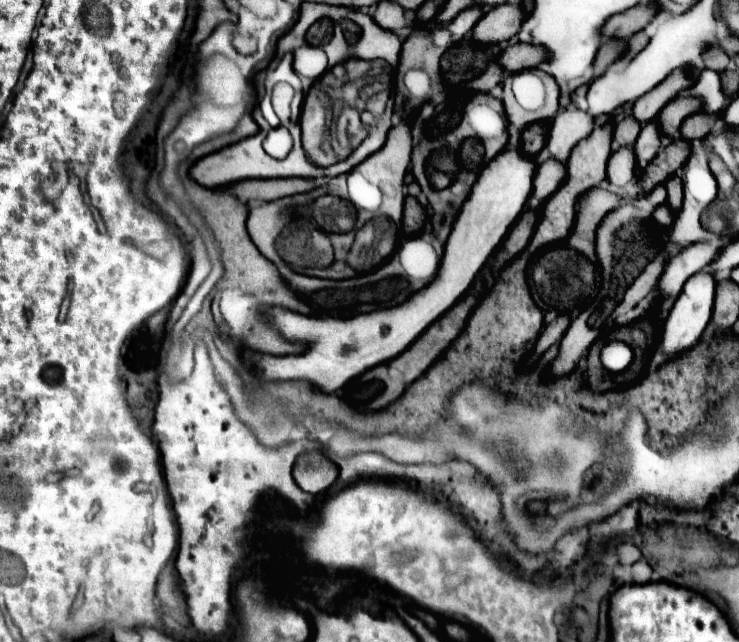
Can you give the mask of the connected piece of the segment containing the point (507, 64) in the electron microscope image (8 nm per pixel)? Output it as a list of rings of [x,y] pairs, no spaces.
[[[516,44],[516,46],[508,46],[500,58],[498,64],[506,70],[506,72],[520,72],[520,70],[528,70],[528,68],[536,68],[540,66],[540,62],[546,60],[546,52],[540,46],[534,44]]]

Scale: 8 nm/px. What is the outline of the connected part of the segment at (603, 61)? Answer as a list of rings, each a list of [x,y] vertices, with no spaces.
[[[604,40],[602,46],[598,48],[596,52],[596,58],[594,58],[594,76],[600,76],[606,72],[606,68],[620,56],[620,50],[618,50],[618,44],[616,40]]]

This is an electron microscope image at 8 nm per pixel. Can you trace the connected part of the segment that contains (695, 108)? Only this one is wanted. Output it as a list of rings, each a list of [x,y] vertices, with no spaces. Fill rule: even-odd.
[[[676,96],[656,116],[660,134],[662,136],[668,136],[668,138],[674,138],[676,132],[680,130],[680,124],[684,122],[684,118],[688,118],[694,112],[700,112],[700,100],[696,100],[692,96],[688,96],[688,98]]]

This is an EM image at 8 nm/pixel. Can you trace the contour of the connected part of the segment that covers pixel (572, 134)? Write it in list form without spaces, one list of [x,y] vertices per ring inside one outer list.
[[[564,110],[554,116],[550,136],[546,142],[546,148],[550,150],[552,158],[560,160],[562,164],[568,160],[570,150],[590,136],[594,126],[594,118],[588,116],[588,112],[582,110]]]

